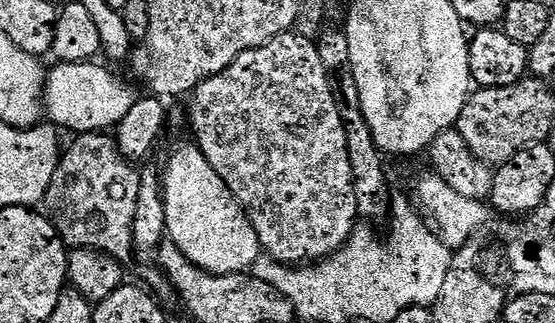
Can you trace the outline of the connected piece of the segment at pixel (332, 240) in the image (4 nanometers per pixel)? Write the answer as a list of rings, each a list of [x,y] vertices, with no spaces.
[[[297,32],[278,34],[271,42],[260,48],[252,48],[244,52],[224,72],[204,80],[189,95],[190,126],[194,129],[193,141],[198,150],[206,157],[208,164],[216,168],[220,180],[228,184],[228,188],[236,196],[236,200],[246,210],[250,223],[256,228],[258,245],[266,250],[278,262],[310,262],[317,264],[332,254],[338,253],[346,242],[354,235],[356,223],[359,221],[357,196],[354,191],[354,178],[348,152],[348,136],[344,120],[337,110],[336,100],[333,99],[332,89],[329,87],[328,76],[325,74],[324,63],[320,58],[317,45],[311,39]]]

